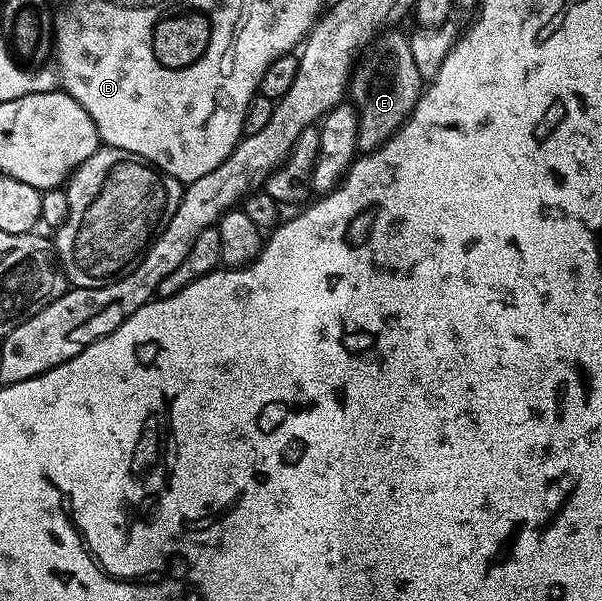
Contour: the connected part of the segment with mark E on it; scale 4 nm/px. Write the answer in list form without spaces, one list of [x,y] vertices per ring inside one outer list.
[[[387,30],[376,35],[360,55],[349,81],[349,100],[359,116],[357,149],[360,153],[377,150],[409,117],[423,95],[425,76],[419,73],[411,40],[399,30]]]

